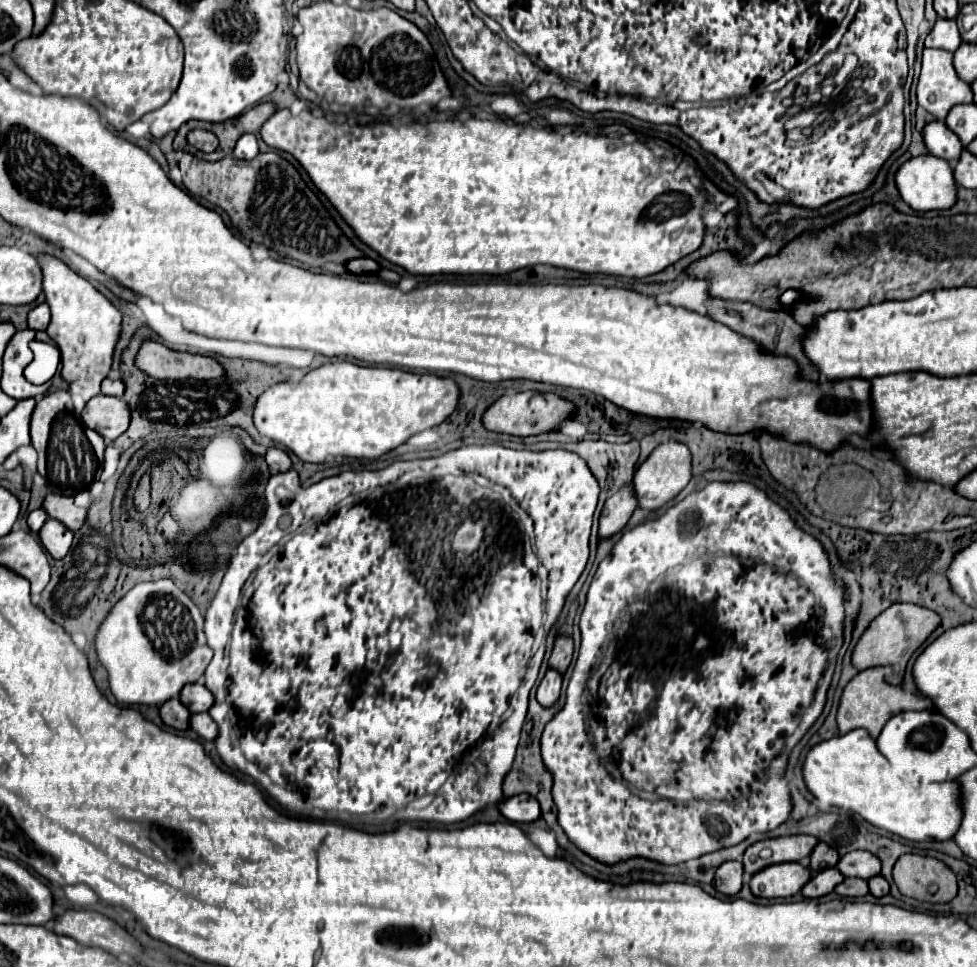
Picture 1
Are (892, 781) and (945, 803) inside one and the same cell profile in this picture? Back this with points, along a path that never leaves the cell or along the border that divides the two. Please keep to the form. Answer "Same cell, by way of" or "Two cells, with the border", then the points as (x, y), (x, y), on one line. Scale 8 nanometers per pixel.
Same cell, by way of (912, 800), (938, 796)

